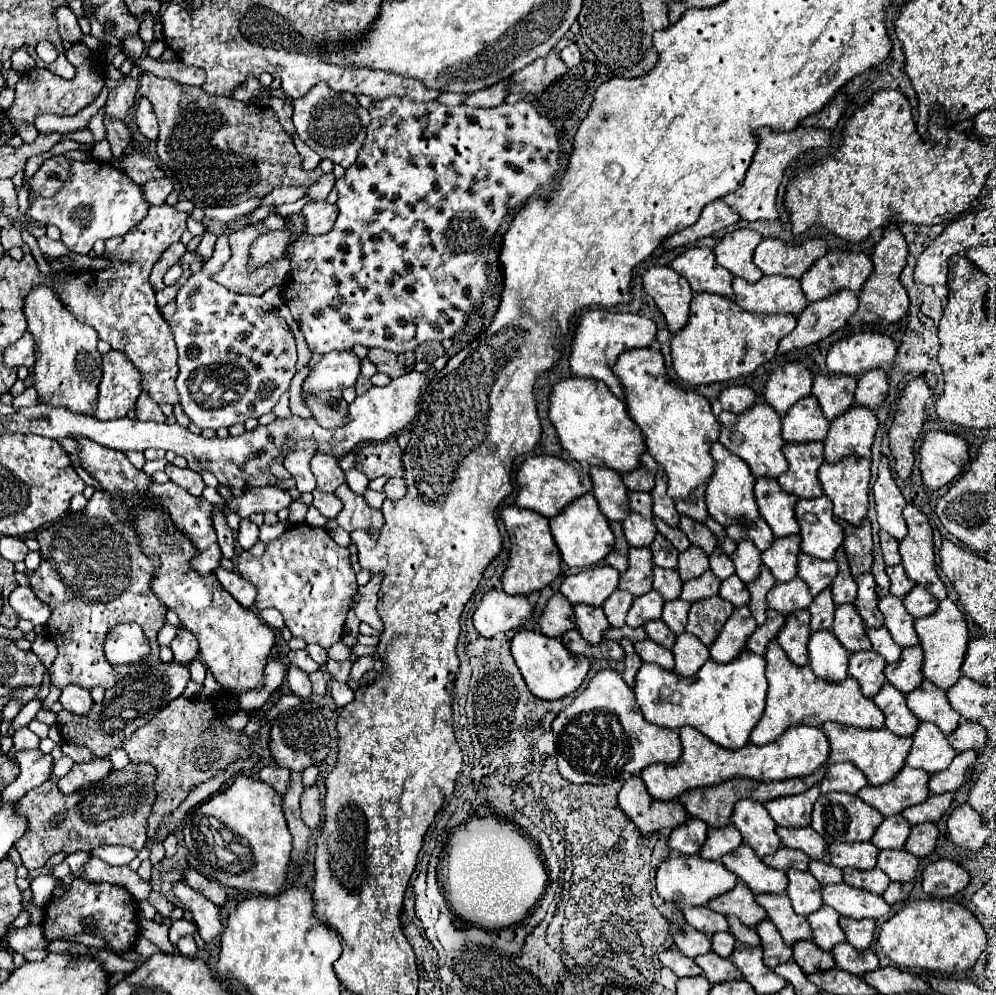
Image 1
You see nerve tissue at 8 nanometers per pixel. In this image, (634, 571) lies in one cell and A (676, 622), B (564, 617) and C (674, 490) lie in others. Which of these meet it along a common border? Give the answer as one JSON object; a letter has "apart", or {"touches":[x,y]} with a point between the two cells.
{"A":"apart","B":"apart","C":"apart"}

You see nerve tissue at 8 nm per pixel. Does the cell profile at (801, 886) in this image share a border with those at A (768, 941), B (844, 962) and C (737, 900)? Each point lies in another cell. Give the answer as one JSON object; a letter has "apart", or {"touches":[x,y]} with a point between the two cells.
{"A":"apart","B":"apart","C":"apart"}

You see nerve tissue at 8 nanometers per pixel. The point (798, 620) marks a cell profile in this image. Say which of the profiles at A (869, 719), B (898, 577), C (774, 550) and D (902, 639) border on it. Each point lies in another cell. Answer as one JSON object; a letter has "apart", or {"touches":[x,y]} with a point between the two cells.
{"A":{"touches":[788,656]},"B":"apart","C":"apart","D":"apart"}

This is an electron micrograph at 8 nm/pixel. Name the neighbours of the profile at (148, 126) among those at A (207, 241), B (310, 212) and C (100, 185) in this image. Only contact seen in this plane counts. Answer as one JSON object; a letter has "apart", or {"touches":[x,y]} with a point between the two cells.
{"A":"apart","B":"apart","C":"apart"}

